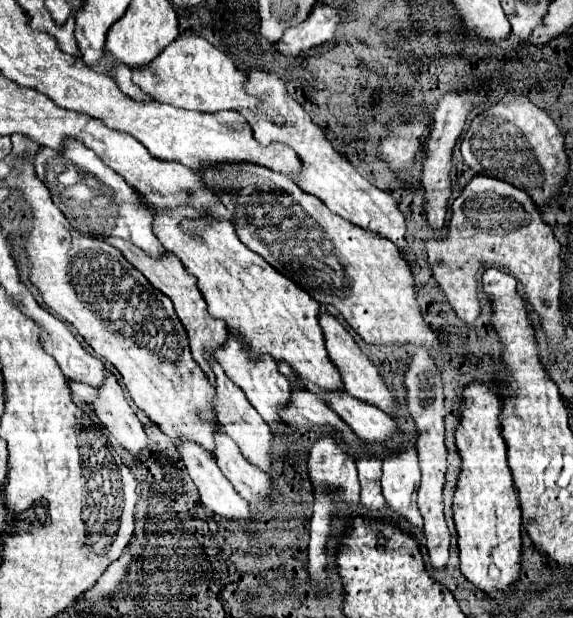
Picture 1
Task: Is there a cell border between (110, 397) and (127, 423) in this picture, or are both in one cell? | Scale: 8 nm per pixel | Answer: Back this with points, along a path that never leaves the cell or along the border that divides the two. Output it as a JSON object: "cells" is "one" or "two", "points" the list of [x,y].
{"cells":"one","points":[[120,411]]}

